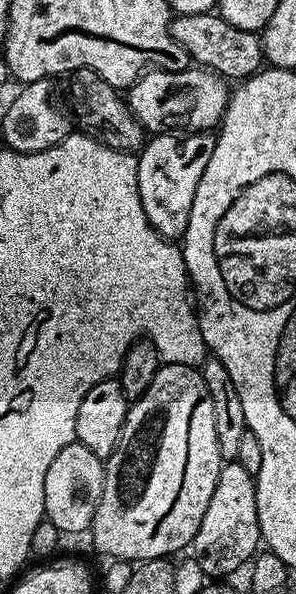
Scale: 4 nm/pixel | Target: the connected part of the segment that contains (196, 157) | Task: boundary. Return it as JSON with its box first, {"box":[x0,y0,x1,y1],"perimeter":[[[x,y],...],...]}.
{"box":[136,132,216,240],"perimeter":[[[160,132],[149,137],[136,158],[138,168],[138,196],[142,196],[142,208],[146,208],[146,218],[156,229],[156,233],[169,240],[183,239],[186,224],[190,224],[190,208],[194,204],[194,192],[210,156],[214,156],[216,134],[212,132]]]}

